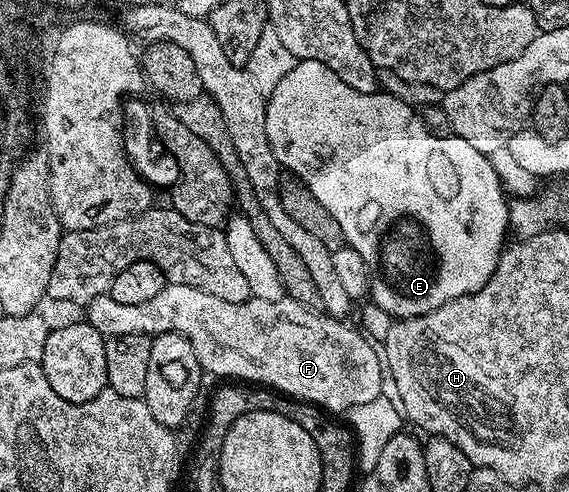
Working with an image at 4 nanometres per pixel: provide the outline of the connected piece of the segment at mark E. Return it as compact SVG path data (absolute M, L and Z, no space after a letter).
M313 59L297 61L294 69L290 69L290 73L286 73L282 81L278 81L278 89L274 89L274 93L267 96L266 137L270 137L270 149L274 149L274 157L281 168L287 174L295 175L297 179L302 180L306 189L310 189L310 193L314 193L314 197L318 197L318 202L328 210L330 217L338 221L345 244L352 247L368 266L370 299L376 302L378 310L392 315L393 320L409 319L430 313L446 305L446 301L454 301L458 297L466 297L482 289L482 285L490 281L510 235L508 229L510 199L504 194L504 187L498 181L498 173L494 173L488 156L474 149L470 141L462 141L462 137L451 133L447 135L430 133L426 129L421 112L415 107L406 105L406 101L393 95L385 95L379 89L374 93L358 93L358 89L350 89L350 85L346 85L346 81L342 81L342 77L334 73L334 69L326 69L322 61Z

